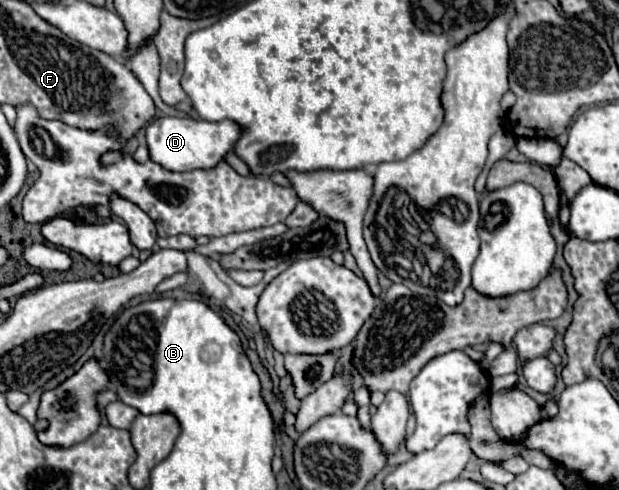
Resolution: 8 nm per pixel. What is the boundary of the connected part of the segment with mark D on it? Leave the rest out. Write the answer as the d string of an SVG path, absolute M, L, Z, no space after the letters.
M161 116L155 118L147 128L147 146L153 162L159 162L167 170L173 172L189 172L189 170L211 170L219 162L225 160L227 154L235 150L235 138L239 138L239 126L231 120L223 122L207 122L195 118L177 118L177 116Z

